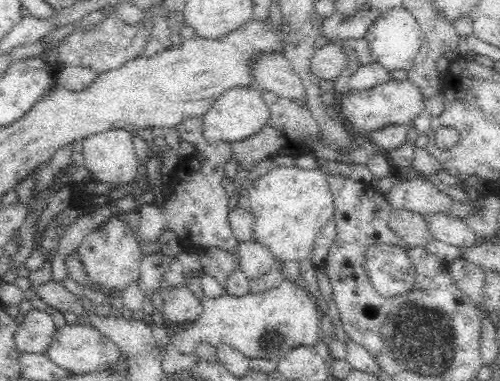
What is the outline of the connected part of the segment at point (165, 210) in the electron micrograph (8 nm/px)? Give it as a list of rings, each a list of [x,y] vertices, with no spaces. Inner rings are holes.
[[[197,118],[181,122],[176,129],[182,134],[181,140],[187,139],[195,146],[193,155],[196,158],[190,163],[190,167],[179,169],[175,173],[177,185],[173,188],[174,193],[171,198],[161,205],[153,202],[137,208],[141,221],[137,227],[136,237],[145,243],[151,243],[157,241],[164,231],[171,230],[184,251],[198,252],[199,248],[218,247],[237,254],[237,245],[240,241],[232,235],[228,220],[229,197],[221,184],[225,177],[223,167],[233,159],[232,145],[230,142],[207,142],[201,135]]]

